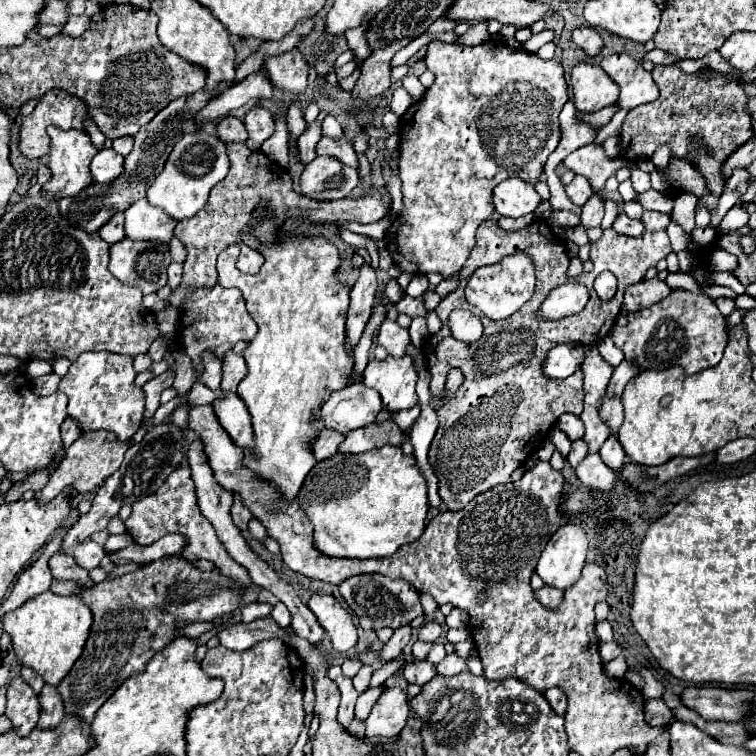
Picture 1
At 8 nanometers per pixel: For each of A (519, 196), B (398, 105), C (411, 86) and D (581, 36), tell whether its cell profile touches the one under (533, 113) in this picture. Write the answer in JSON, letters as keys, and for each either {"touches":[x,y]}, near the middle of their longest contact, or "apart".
{"A":{"touches":[501,181]},"B":{"touches":[406,110]},"C":{"touches":[422,95]},"D":"apart"}

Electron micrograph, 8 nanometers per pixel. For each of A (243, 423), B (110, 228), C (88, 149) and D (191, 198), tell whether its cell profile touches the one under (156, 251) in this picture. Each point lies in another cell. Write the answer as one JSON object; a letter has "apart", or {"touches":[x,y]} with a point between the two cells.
{"A":"apart","B":{"touches":[118,241]},"C":"apart","D":"apart"}

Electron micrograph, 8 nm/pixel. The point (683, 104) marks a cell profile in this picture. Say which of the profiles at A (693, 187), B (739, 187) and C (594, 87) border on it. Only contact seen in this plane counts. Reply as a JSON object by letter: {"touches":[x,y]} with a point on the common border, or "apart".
{"A":{"touches":[700,172]},"B":{"touches":[723,185]},"C":"apart"}

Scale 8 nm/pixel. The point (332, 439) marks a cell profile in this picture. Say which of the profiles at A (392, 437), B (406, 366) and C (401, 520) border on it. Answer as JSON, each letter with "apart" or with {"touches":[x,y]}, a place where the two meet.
{"A":{"touches":[342,442]},"B":"apart","C":{"touches":[328,457]}}

